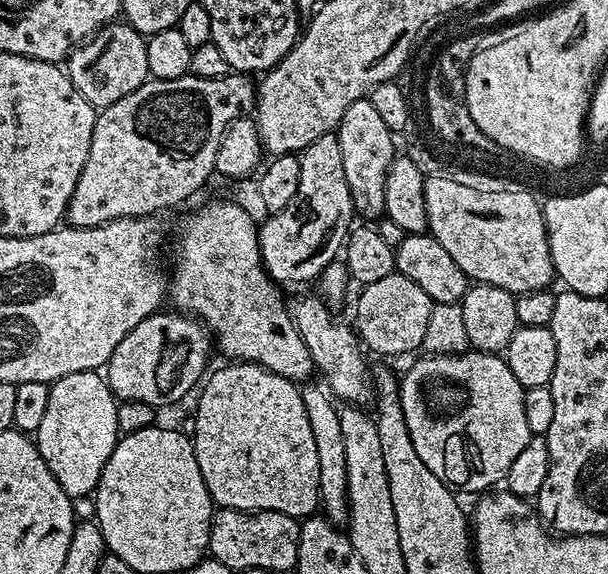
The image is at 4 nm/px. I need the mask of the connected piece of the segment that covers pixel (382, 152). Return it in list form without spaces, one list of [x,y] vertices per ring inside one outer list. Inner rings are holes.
[[[367,97],[358,102],[351,103],[346,108],[346,112],[340,119],[340,124],[336,133],[342,150],[342,170],[346,170],[346,182],[350,186],[352,195],[352,207],[357,217],[365,216],[365,221],[376,222],[384,216],[384,199],[388,193],[388,174],[392,170],[392,165],[398,155],[398,149],[393,140],[395,135],[389,130],[388,126],[382,121],[379,113]]]

